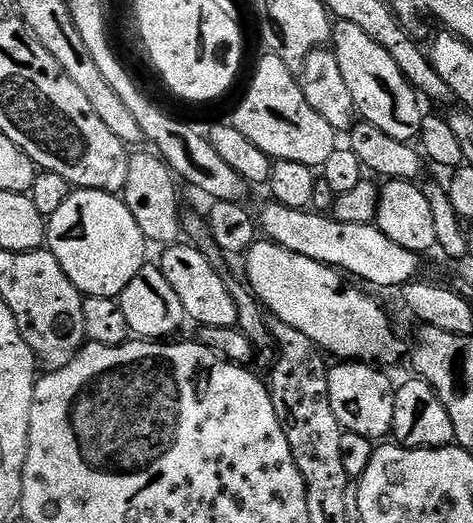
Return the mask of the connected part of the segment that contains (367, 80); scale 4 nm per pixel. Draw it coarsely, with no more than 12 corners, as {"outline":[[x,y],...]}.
{"outline":[[358,25],[330,48],[357,115],[386,136],[419,139],[426,114],[394,57]]}

